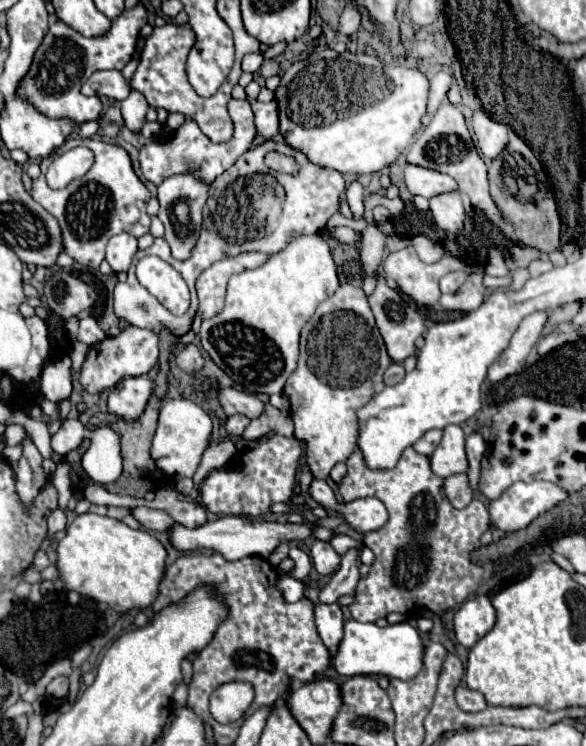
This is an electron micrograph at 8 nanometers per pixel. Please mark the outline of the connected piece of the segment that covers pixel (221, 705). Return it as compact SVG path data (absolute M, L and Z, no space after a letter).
M226 683L220 685L210 697L210 713L218 723L238 721L250 707L254 691L250 683Z

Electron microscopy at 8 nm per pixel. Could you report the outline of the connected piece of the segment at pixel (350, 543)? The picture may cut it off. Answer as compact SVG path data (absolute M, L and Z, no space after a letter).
M336 535L332 541L330 541L330 545L334 547L334 551L338 553L338 555L344 555L350 547L358 547L358 549L362 549L362 543L358 543L358 541L354 541L352 537L348 537L348 535Z

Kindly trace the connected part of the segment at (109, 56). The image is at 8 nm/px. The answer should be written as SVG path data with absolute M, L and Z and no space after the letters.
M140 1L136 7L125 9L118 19L112 21L112 29L106 37L82 37L78 31L62 23L56 14L49 15L49 30L44 43L36 49L32 67L28 75L20 81L16 95L28 99L42 115L50 119L72 119L74 123L96 121L102 111L100 97L86 97L80 93L82 85L94 71L102 69L122 69L134 53L140 29L148 22L147 9Z

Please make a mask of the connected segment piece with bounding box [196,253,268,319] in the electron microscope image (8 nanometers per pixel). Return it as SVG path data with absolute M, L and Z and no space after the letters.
M240 253L236 257L228 257L212 263L196 281L196 291L200 299L198 315L202 319L210 319L212 315L218 315L224 307L226 283L230 275L240 273L244 269L256 269L266 261L268 261L268 255L264 253Z

